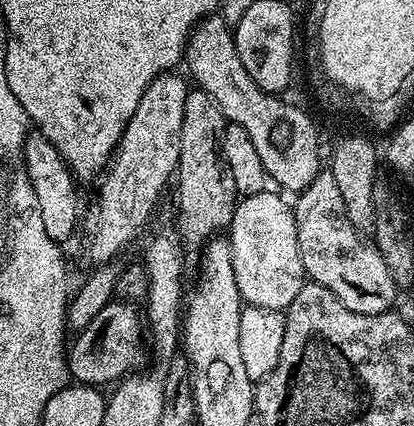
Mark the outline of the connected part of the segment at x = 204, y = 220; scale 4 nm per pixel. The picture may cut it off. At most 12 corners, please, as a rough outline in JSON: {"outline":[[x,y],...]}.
{"outline":[[188,91],[175,192],[188,253],[230,229],[241,197],[227,119]]}

